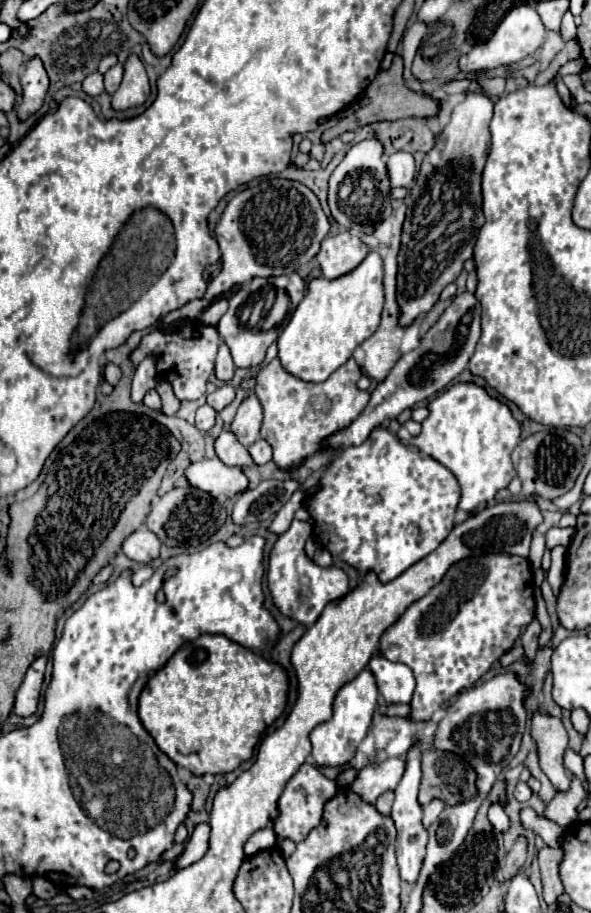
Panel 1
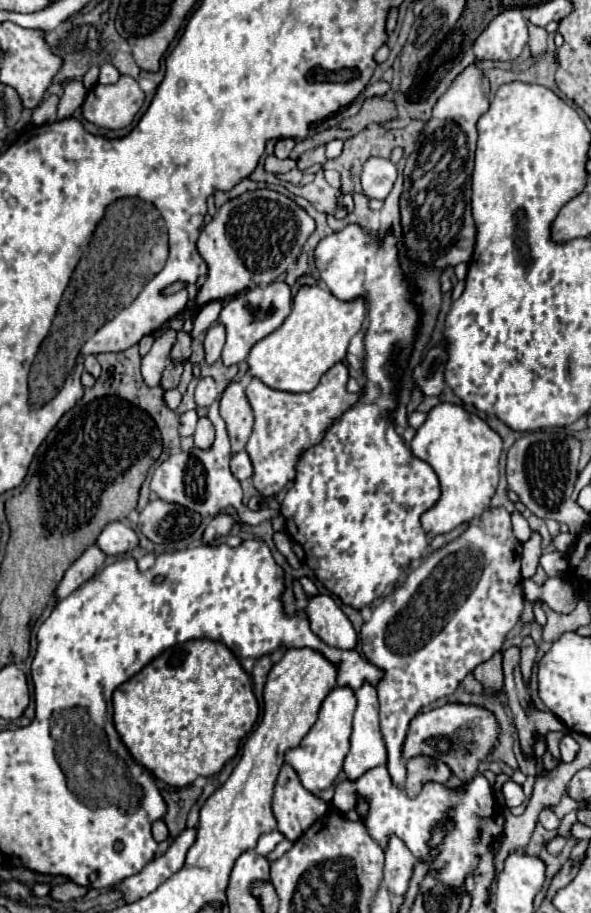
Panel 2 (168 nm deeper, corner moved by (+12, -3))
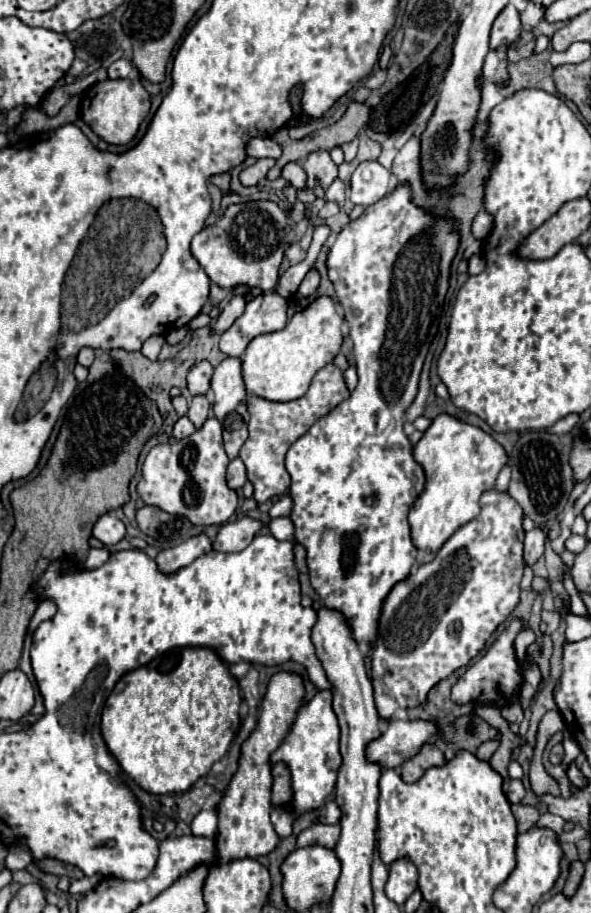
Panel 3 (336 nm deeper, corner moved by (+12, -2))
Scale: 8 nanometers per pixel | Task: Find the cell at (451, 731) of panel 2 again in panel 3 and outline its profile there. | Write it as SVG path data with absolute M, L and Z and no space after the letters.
M392 719L378 739L366 745L366 761L380 767L398 767L414 757L424 743L438 743L440 733L432 721Z

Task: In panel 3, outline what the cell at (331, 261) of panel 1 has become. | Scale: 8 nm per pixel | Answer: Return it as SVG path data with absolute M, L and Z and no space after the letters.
M402 183L392 193L388 193L386 197L376 201L374 205L366 207L364 213L354 221L354 229L350 225L346 225L338 233L338 239L336 239L334 247L330 249L330 253L328 253L328 275L330 275L330 281L334 283L334 289L336 289L336 295L338 295L338 303L344 307L344 317L346 317L346 321L350 325L350 333L348 335L352 337L352 343L354 343L354 359L356 359L356 369L358 369L358 385L356 385L356 389L352 391L352 395L346 401L342 401L328 415L320 417L310 427L310 431L306 435L302 435L290 447L290 451L286 455L286 469L288 469L290 477L292 477L290 497L294 501L290 519L296 525L296 541L302 543L306 547L306 551L308 551L310 583L312 583L314 591L320 595L320 599L324 601L324 607L334 609L334 611L338 611L344 617L344 621L348 623L356 643L368 643L368 645L374 643L374 639L378 637L378 619L380 619L380 613L382 613L384 599L386 599L386 595L390 593L390 589L396 583L400 583L400 581L404 581L408 577L410 567L416 561L416 553L418 553L418 549L410 541L408 509L414 503L414 499L422 493L426 479L424 479L422 467L412 457L412 451L410 451L412 445L410 445L410 441L404 435L404 429L402 429L402 417L404 417L408 405L416 397L422 365L424 365L426 353L430 349L432 337L438 331L438 321L440 321L442 305L444 305L446 291L448 291L448 285L450 285L450 265L452 265L452 259L454 259L454 255L458 251L458 245L460 245L460 235L458 235L458 231L454 231L454 225L456 225L454 219L434 217L426 209L414 205L410 185Z

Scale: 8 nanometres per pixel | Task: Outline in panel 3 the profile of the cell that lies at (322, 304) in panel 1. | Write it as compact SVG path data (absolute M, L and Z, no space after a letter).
M318 297L304 311L294 313L284 329L258 335L248 343L248 349L242 355L242 375L248 395L278 403L302 397L316 371L332 363L338 355L342 339L342 317L336 311L336 301L330 297Z

